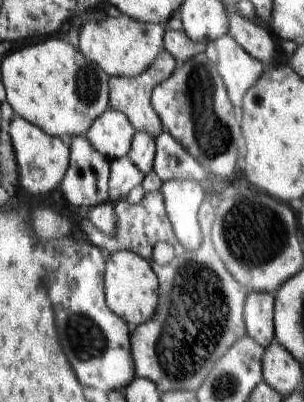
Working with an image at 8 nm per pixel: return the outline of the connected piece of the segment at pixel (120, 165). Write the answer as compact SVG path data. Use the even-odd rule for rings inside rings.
M125 156L124 159L111 160L111 172L109 174L109 201L117 203L127 194L141 184L143 172L137 168L132 158Z

